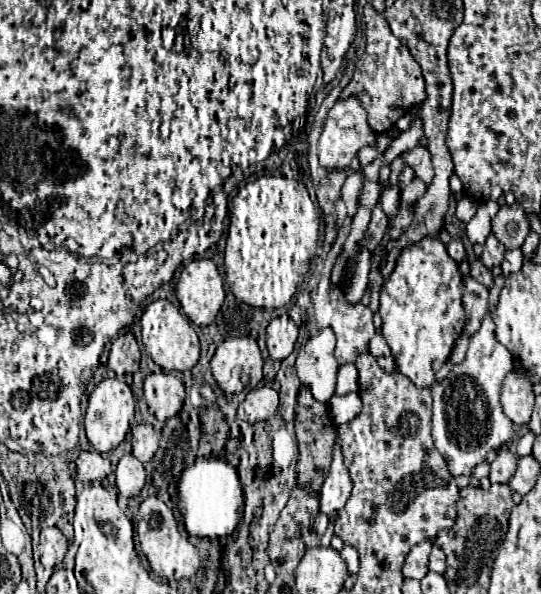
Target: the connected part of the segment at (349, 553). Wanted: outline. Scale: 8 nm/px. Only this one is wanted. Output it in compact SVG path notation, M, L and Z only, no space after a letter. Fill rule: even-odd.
M346 545L340 555L342 555L342 559L346 561L350 575L356 575L356 573L358 573L358 553L356 553L356 549L350 547L350 545Z

